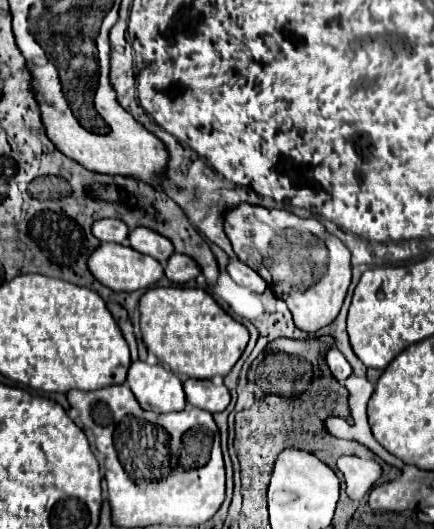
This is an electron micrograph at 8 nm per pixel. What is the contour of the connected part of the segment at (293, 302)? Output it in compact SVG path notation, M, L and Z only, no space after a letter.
M325 232L325 240L323 240L323 242L325 242L327 252L329 252L329 258L327 258L327 260L329 260L329 264L327 264L327 274L325 274L321 280L317 280L313 286L309 286L307 290L303 290L303 288L299 288L299 290L295 290L295 292L293 292L293 288L287 290L285 300L283 300L283 302L289 306L291 314L293 314L295 326L301 328L301 330L305 330L305 332L317 332L319 328L331 324L331 322L337 318L337 314L339 314L339 310L341 310L341 304L343 304L343 300L345 300L347 288L349 288L349 284L351 284L351 252L349 252L347 246L345 246L339 238L335 238L333 234L327 234L327 232Z

